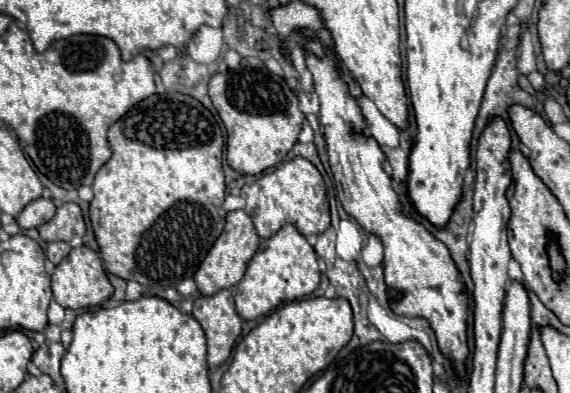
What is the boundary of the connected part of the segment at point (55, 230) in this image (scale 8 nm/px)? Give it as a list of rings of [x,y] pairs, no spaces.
[[[65,203],[57,209],[55,217],[39,227],[43,241],[71,241],[75,235],[85,235],[85,219],[79,205]]]

